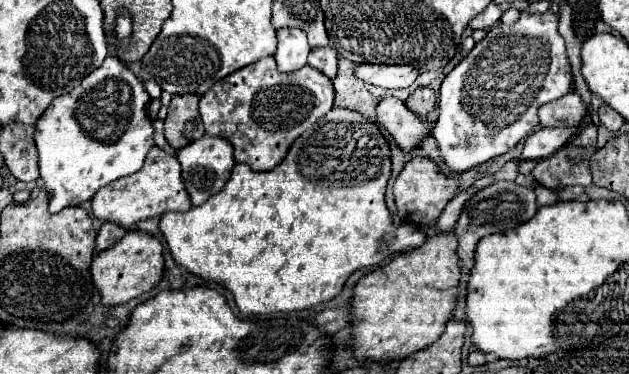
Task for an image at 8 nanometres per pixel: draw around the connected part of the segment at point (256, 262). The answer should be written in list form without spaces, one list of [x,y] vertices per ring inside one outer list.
[[[332,108],[292,144],[280,166],[270,172],[252,172],[246,164],[236,164],[226,188],[188,212],[164,214],[160,230],[176,264],[194,276],[224,284],[244,316],[298,312],[338,296],[354,270],[380,265],[392,254],[424,244],[426,234],[420,228],[394,226],[384,204],[388,178],[390,146],[378,126],[358,112]]]

